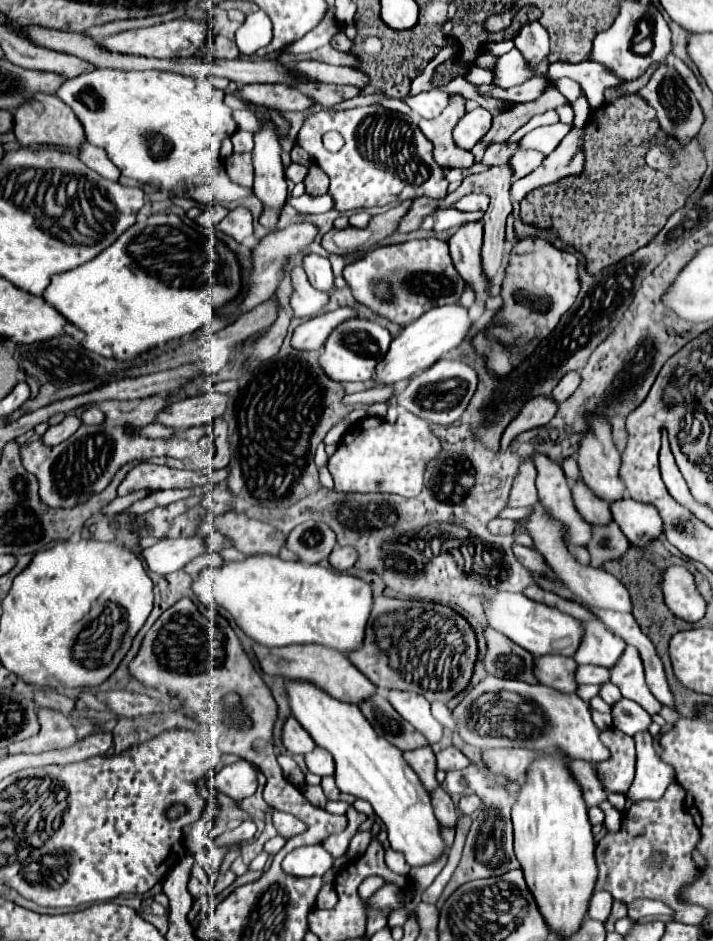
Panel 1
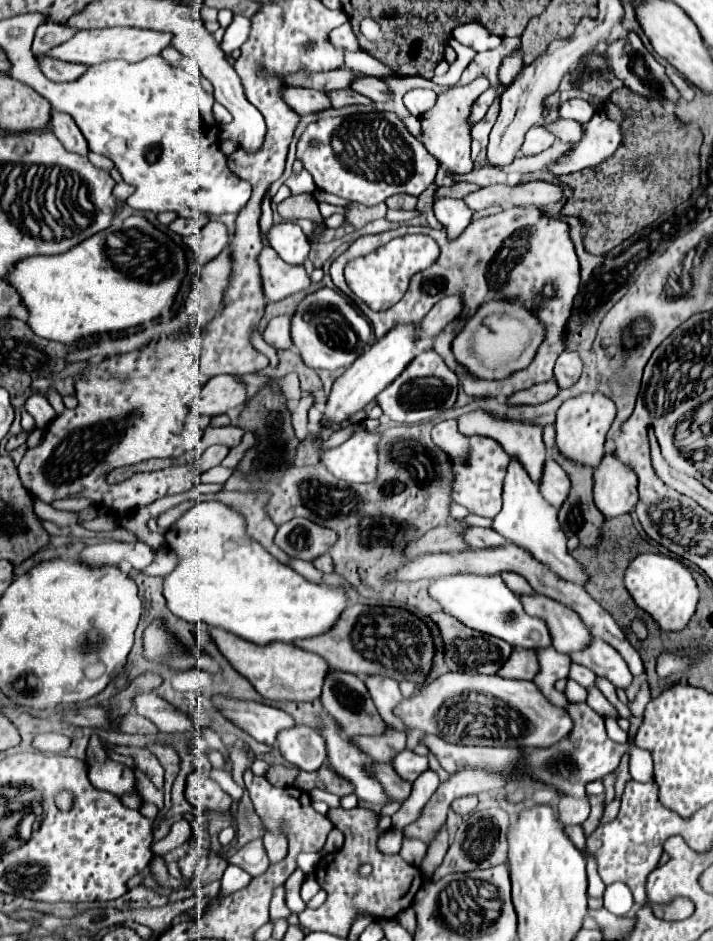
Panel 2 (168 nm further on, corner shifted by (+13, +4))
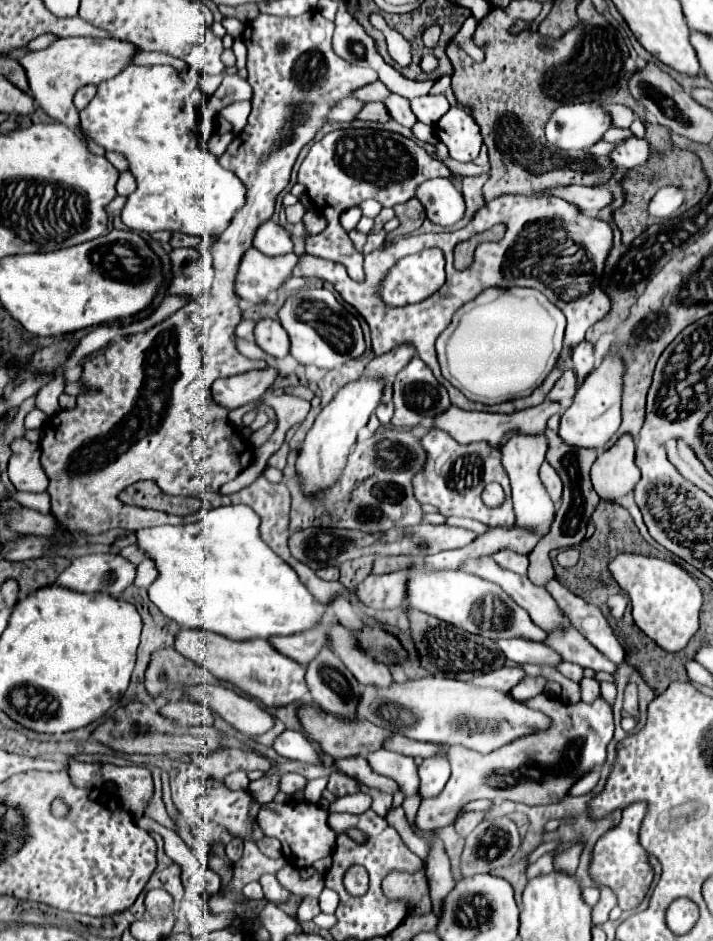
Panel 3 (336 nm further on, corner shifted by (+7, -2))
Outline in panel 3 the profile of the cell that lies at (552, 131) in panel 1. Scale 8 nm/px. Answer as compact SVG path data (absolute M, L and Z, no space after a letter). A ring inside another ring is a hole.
M611 127L611 129L607 129L607 133L603 135L603 139L615 145L615 143L619 143L619 141L627 139L629 135L631 135L631 131L623 131L623 129L617 129L617 127Z

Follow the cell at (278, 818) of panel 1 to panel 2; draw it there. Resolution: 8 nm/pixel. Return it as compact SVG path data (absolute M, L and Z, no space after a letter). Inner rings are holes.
M265 833L263 841L265 841L265 849L267 849L267 855L269 855L271 863L279 863L281 859L285 859L285 855L287 855L285 835L281 835L281 833Z

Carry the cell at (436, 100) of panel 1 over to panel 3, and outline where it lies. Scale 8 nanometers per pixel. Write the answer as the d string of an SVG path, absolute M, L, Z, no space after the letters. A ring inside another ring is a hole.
M423 95L411 99L411 109L421 123L433 125L439 121L439 117L443 117L443 113L447 113L449 101L443 95Z

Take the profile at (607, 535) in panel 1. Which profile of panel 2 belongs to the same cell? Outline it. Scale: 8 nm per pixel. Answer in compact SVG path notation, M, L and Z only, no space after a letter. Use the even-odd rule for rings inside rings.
M553 449L553 459L565 469L565 473L569 475L569 481L571 481L571 491L569 491L565 503L563 503L561 509L559 509L561 529L569 531L569 535L575 533L575 535L579 537L581 545L585 545L585 547L595 547L595 545L601 541L601 531L599 531L599 527L601 527L603 515L601 515L601 511L595 507L595 503L593 503L593 475L591 475L593 471L591 471L589 465L581 465L581 463L575 463L575 461L567 459L567 457L561 455L557 449Z

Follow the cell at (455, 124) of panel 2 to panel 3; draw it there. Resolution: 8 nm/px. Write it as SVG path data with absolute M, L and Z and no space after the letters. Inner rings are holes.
M453 105L437 123L435 133L439 141L443 141L449 149L449 155L455 161L469 163L475 161L479 155L479 149L483 145L479 125L475 119L471 119L461 107Z

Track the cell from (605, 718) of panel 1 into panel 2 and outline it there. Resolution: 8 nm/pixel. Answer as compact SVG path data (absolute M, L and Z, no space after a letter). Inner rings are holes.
M553 647L547 649L535 649L537 657L539 657L539 673L537 677L533 677L533 683L537 683L537 689L554 704L559 707L565 707L570 702L564 693L559 692L553 687L557 679L567 677L569 673L569 665L571 659L559 651L555 651Z

